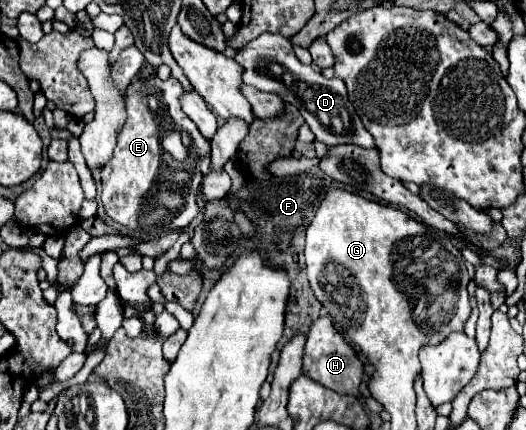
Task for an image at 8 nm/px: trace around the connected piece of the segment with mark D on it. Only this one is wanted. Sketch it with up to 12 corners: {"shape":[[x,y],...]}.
{"shape":[[264,33],[238,51],[244,83],[296,105],[316,141],[374,147],[344,81]]}

